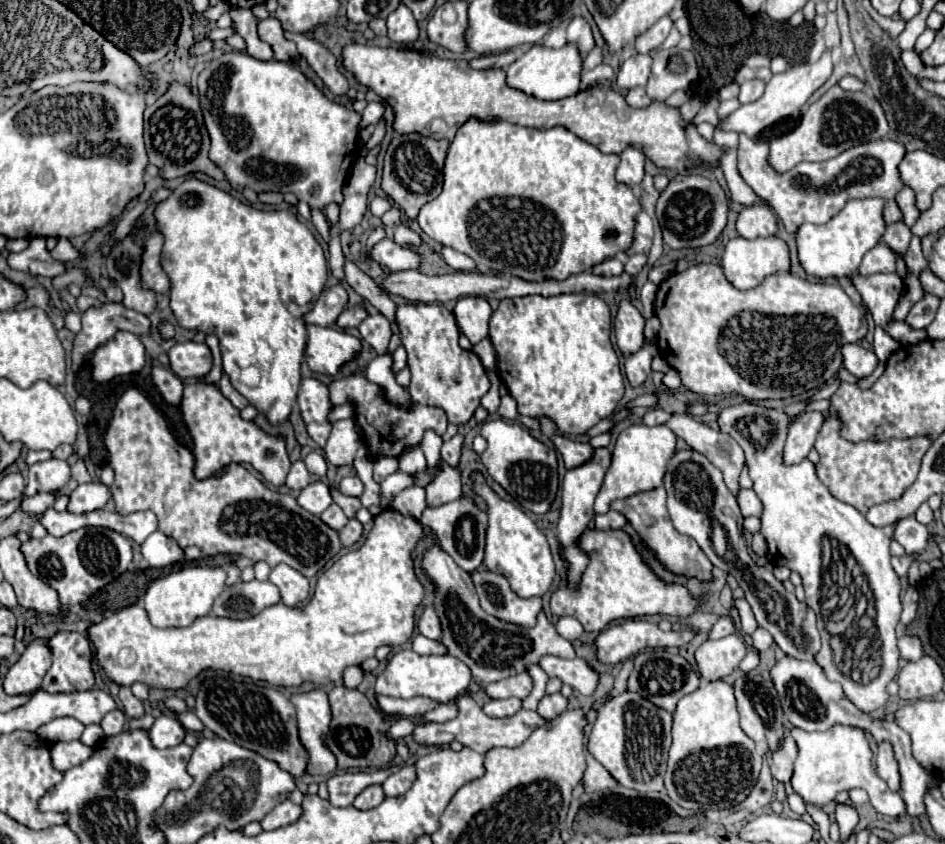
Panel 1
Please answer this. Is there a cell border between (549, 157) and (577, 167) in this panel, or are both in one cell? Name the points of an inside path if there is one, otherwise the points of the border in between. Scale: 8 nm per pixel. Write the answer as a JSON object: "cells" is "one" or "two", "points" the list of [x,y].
{"cells":"one","points":[[562,164]]}

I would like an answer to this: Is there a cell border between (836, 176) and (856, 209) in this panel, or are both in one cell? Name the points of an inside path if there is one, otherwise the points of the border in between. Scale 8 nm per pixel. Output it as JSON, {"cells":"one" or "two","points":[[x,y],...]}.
{"cells":"two","points":[[794,232],[804,223],[831,220],[851,200],[876,197],[885,200],[882,215],[886,225]]}

